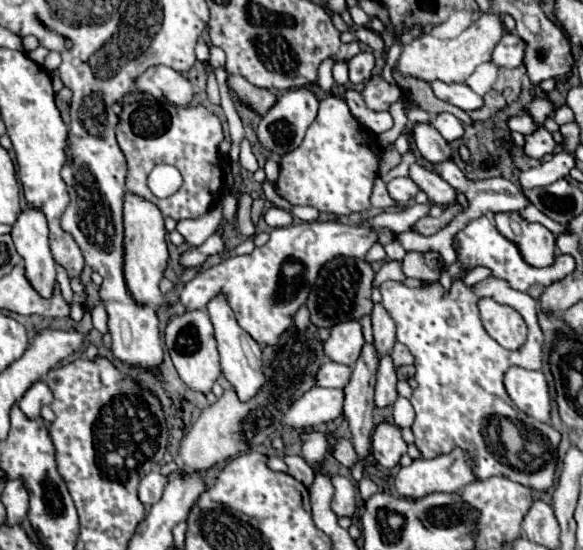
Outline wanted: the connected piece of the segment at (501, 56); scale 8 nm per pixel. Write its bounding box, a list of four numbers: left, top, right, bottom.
[492,32,526,68]

